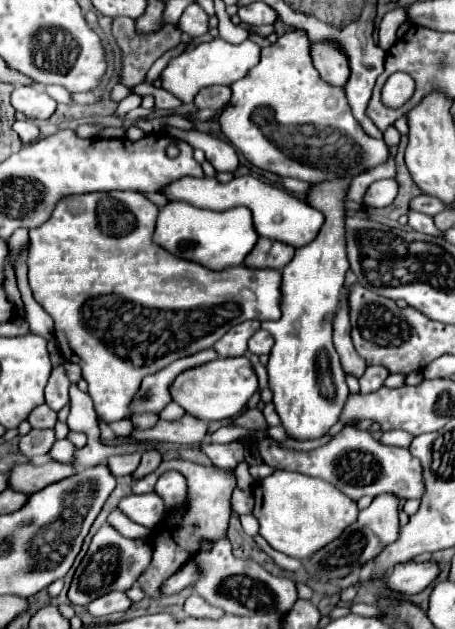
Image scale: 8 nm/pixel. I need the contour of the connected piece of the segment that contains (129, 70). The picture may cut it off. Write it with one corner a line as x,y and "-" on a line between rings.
117,17
113,21
113,35
123,51
121,83
127,87
143,83
151,65
181,41
177,25
165,25
155,33
139,35
135,31
135,21
129,17

